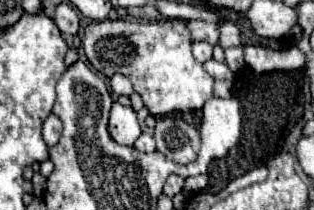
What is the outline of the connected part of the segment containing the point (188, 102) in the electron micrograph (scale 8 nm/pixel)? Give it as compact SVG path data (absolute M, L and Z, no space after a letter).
M117 18L91 22L81 42L93 68L107 78L117 72L125 74L153 116L201 110L213 96L213 78L193 58L189 30L185 30L183 20L141 22Z

